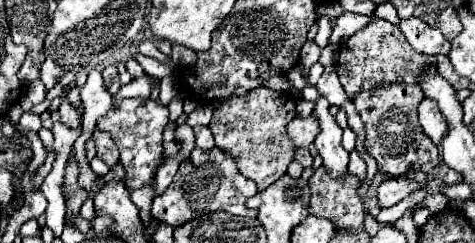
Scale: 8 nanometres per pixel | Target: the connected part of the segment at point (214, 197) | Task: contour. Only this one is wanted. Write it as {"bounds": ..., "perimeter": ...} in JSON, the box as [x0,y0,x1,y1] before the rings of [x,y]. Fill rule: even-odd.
{"bounds":[152,147,258,227],"perimeter":[[[196,147],[192,155],[186,161],[182,161],[172,185],[162,195],[154,197],[152,217],[172,227],[180,227],[188,223],[192,219],[190,215],[200,217],[214,211],[226,211],[230,215],[240,215],[240,217],[256,217],[258,213],[246,207],[246,201],[256,193],[258,193],[256,183],[240,175],[234,157],[230,153],[224,153],[218,147],[210,151]]]}

